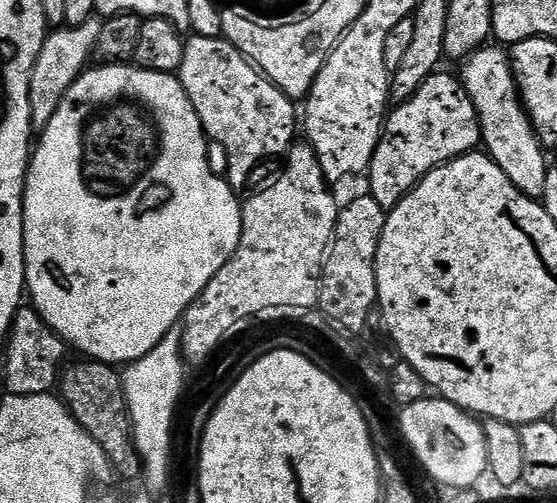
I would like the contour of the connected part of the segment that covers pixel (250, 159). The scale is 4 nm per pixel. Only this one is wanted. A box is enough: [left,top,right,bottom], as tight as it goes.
[176,34,300,193]

